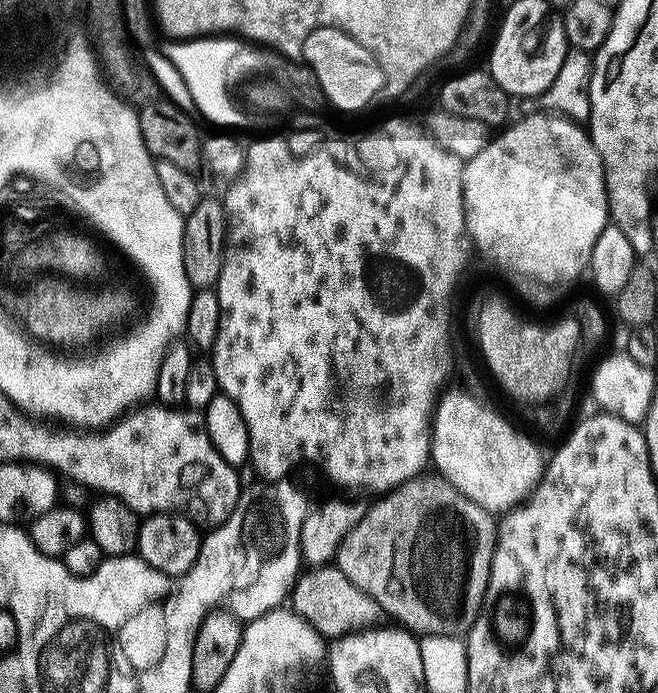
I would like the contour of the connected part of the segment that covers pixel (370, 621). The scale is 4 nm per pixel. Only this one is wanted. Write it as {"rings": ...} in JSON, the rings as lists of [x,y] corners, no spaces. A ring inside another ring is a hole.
{"rings":[[[316,566],[295,581],[290,593],[291,607],[307,620],[320,634],[326,638],[351,636],[354,632],[366,632],[375,628],[385,619],[382,606],[370,594],[358,590],[346,574],[335,566]]]}

